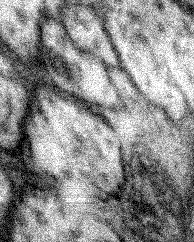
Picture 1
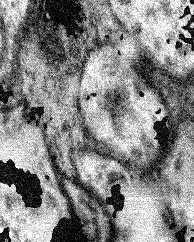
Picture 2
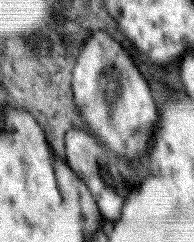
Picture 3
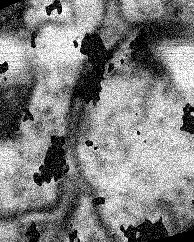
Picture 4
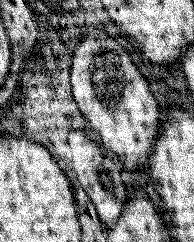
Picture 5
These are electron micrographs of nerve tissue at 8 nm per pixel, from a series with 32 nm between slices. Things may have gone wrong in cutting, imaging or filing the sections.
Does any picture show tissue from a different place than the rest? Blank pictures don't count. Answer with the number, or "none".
4

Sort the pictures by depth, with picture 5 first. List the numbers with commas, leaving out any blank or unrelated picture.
5, 3, 2, 1

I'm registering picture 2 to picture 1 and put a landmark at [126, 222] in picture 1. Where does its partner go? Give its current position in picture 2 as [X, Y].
[97, 13]

